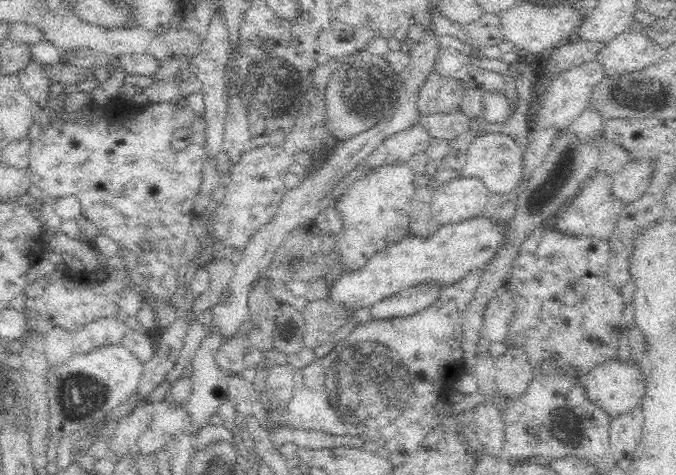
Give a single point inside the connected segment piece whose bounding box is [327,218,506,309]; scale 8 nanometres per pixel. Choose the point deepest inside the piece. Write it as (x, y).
(456, 249)

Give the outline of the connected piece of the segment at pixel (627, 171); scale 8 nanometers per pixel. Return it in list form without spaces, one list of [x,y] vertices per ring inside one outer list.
[[[630,161],[611,177],[609,193],[623,204],[634,202],[642,196],[650,182],[650,161]]]

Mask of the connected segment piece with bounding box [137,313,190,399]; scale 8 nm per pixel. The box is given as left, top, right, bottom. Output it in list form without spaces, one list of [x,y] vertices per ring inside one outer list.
[[[182,313],[177,316],[168,330],[161,332],[154,356],[142,365],[142,376],[137,387],[138,399],[148,398],[160,385],[167,382],[168,374],[176,368],[189,324]]]

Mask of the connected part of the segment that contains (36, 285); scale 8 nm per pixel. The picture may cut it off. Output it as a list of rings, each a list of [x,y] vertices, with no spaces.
[[[116,264],[113,271],[104,269],[94,271],[94,292],[86,292],[92,290],[92,282],[84,280],[82,286],[70,286],[66,276],[86,276],[84,270],[81,272],[73,269],[63,271],[52,271],[45,274],[43,278],[34,281],[32,284],[24,288],[24,294],[27,296],[27,303],[24,314],[27,320],[27,329],[25,330],[24,339],[30,335],[30,330],[40,330],[40,332],[48,332],[52,327],[58,325],[66,330],[78,328],[82,324],[100,320],[104,316],[114,316],[121,314],[119,301],[122,297],[120,289],[131,286],[132,281],[122,265]]]

